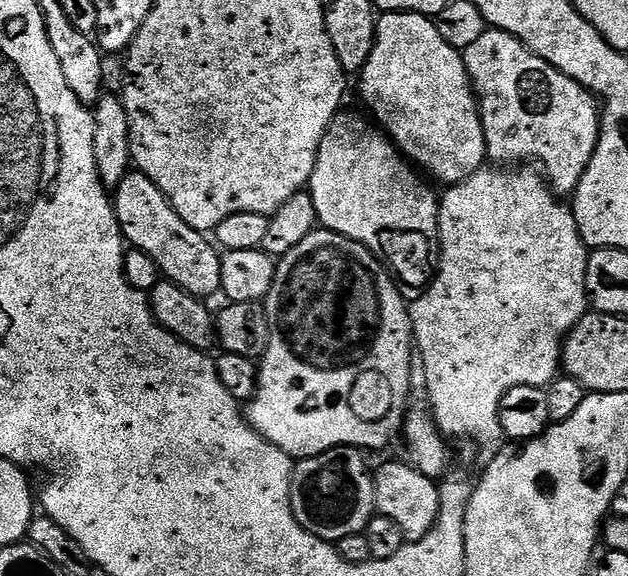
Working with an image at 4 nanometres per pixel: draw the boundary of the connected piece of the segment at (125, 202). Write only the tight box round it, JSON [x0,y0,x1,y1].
[112,171,221,299]

